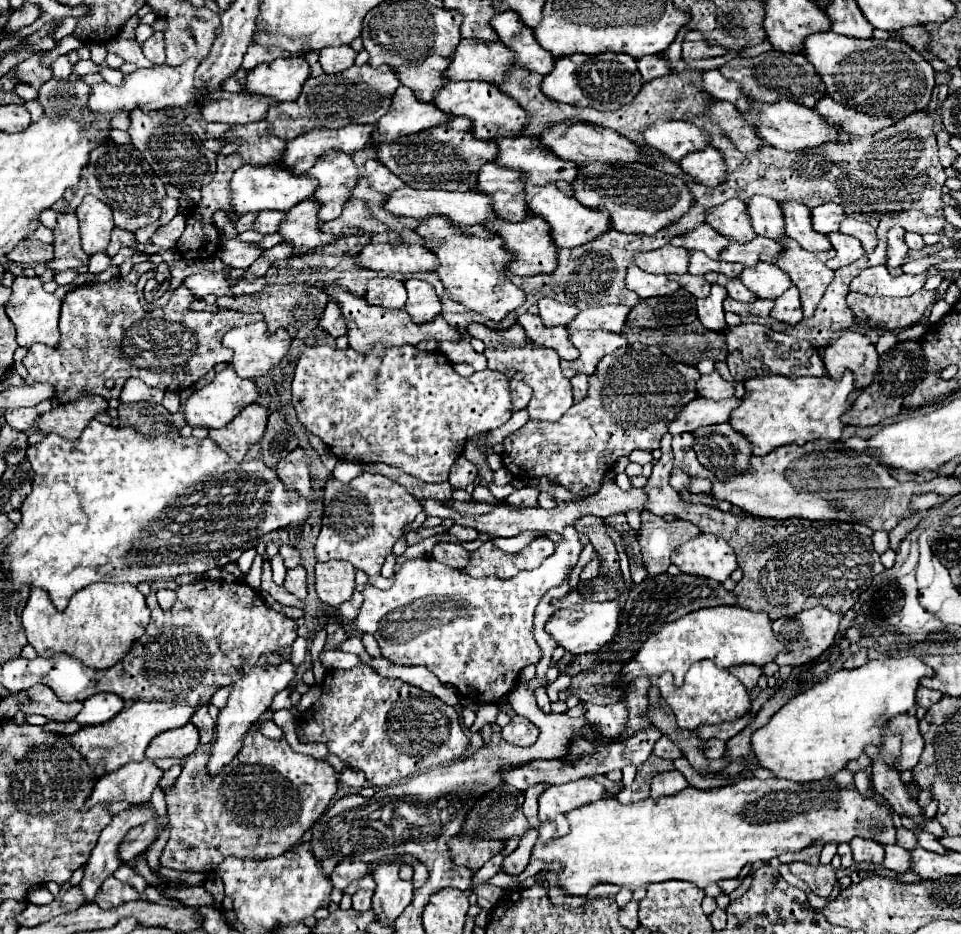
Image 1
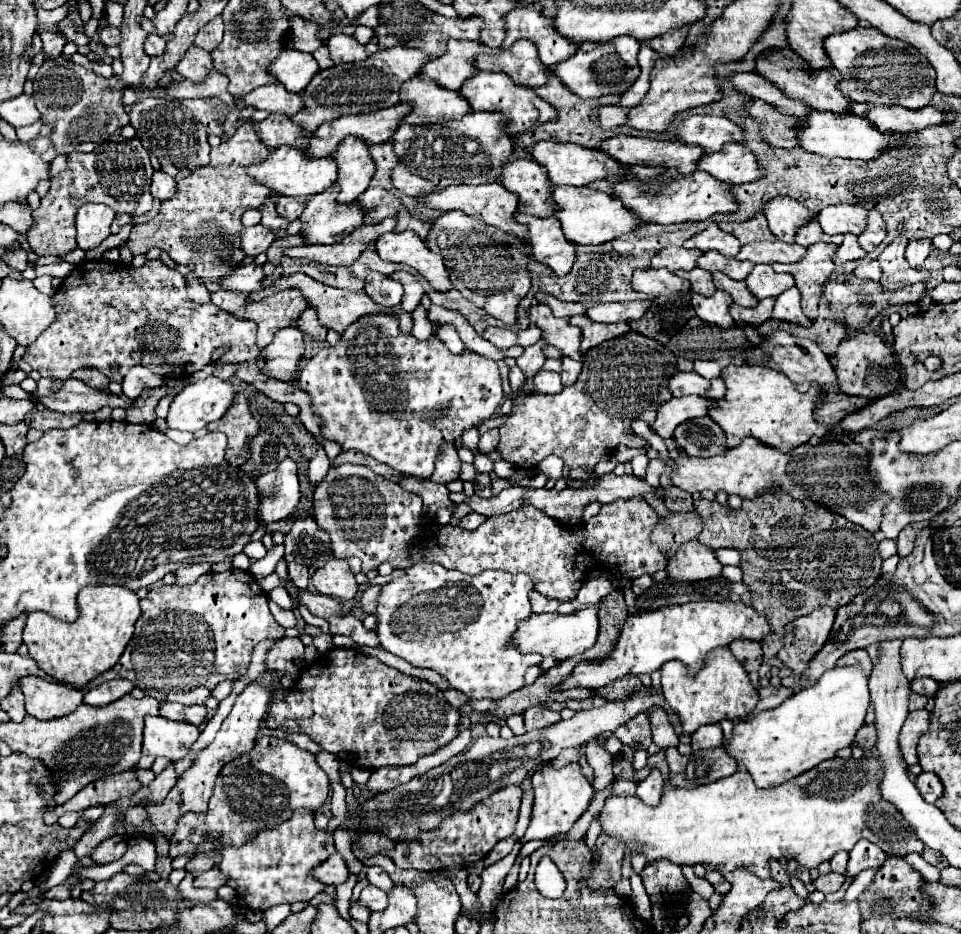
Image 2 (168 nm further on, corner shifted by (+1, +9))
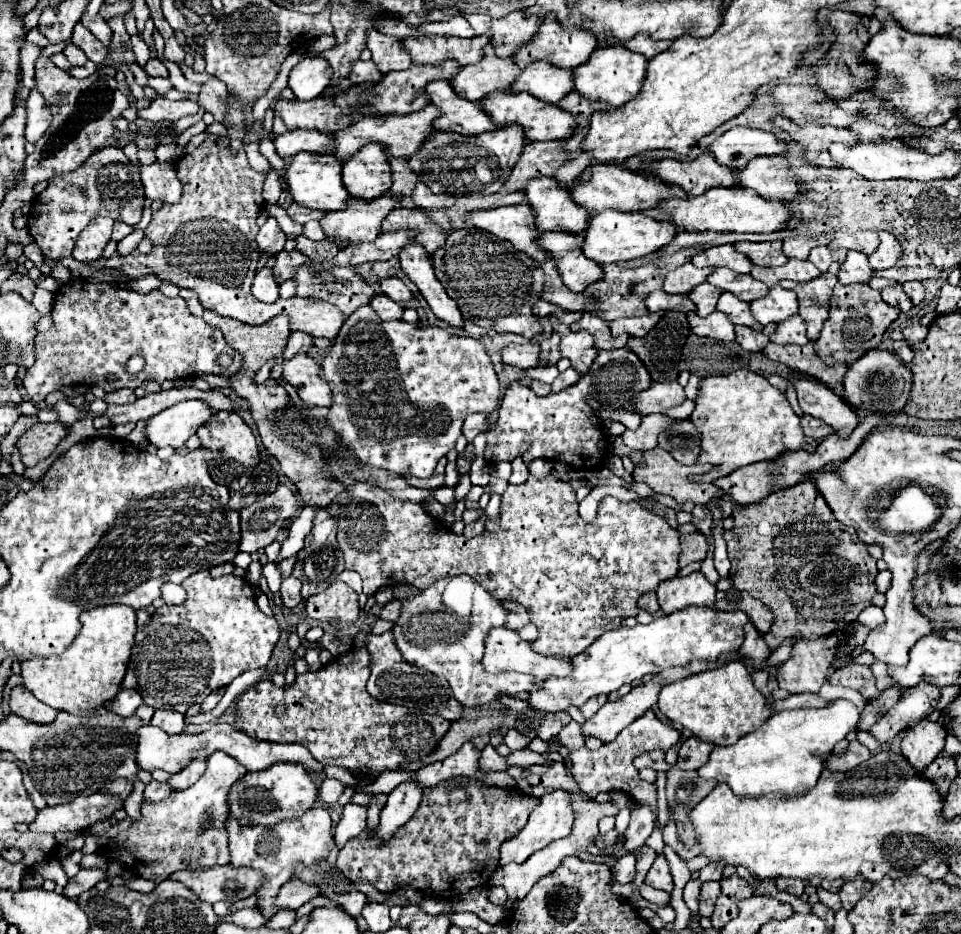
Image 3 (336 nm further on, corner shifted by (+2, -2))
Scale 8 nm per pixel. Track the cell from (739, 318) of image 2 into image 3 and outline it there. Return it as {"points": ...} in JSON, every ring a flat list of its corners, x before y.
{"points":[[769,324,763,330,753,330,753,328,747,328,747,326,737,326,735,328,735,334,737,334,737,342,739,342,739,346,743,350,761,352,769,344,769,336,775,330,777,330,775,324]]}

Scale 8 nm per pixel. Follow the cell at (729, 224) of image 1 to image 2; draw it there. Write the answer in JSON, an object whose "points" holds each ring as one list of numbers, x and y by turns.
{"points":[[756,213,754,217,742,223,718,223,718,227,726,233,732,233,742,245,752,243,752,241,764,241,764,239,772,241,774,239,774,235,770,233,766,225,766,217,762,213]]}

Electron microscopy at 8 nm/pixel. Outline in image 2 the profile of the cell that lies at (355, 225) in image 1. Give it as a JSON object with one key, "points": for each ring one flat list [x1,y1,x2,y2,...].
{"points":[[368,187,356,203,364,211,364,225,376,225,384,217,398,217,404,213,400,199,380,187]]}

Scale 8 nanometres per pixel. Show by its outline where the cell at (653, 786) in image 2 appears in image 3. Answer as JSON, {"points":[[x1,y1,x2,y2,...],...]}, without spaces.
{"points":[[639,804,637,810,631,812,631,822,629,822,627,830,617,836,615,846,601,850,601,854,603,854,603,856,615,856,615,854,617,854,617,842,619,842,619,840,623,840,623,850,625,850,625,854,633,852,635,848,643,846,645,840,651,836,653,824,655,824,655,814,653,814,647,806]]}

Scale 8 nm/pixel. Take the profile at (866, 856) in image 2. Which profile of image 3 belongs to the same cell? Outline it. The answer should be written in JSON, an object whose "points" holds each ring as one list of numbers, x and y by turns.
{"points":[[853,880,853,882,845,882,839,890,839,896,841,896,841,902,843,902,843,908,849,912,861,896,865,896,867,892,871,890,871,882,865,882,865,880]]}

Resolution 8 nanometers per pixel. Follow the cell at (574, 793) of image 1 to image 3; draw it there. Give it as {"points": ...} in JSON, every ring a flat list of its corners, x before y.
{"points":[[553,790,551,794,541,796,539,806,535,806,535,810,531,812,527,824,517,832,517,836,511,836,509,840,505,840,505,844,501,844,501,858,499,864,523,864,533,852,545,848,549,842,559,840,559,838,567,838,571,834,571,826,573,826,573,808,569,802,569,794,565,790]]}

